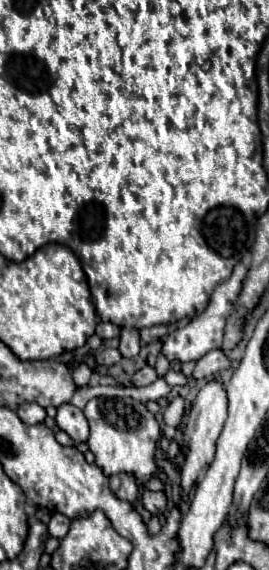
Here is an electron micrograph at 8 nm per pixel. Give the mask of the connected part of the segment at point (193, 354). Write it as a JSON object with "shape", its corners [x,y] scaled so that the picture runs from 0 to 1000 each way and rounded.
{"shape":[[[888,460],[859,481],[859,488],[844,488],[836,495],[822,495],[814,502],[799,502],[792,516],[784,516],[784,530],[777,537],[762,540],[762,547],[747,547],[740,554],[725,554],[688,575],[665,575],[651,582],[636,582],[606,604],[606,621],[628,628],[628,632],[658,632],[658,635],[725,635],[740,632],[755,621],[770,621],[777,614],[799,614],[799,611],[822,611],[822,600],[829,600],[829,582],[836,582],[836,565],[866,544],[866,533],[874,533],[874,523],[888,519],[896,512],[896,498],[903,498],[903,488],[918,481],[918,470],[903,460]]]}

